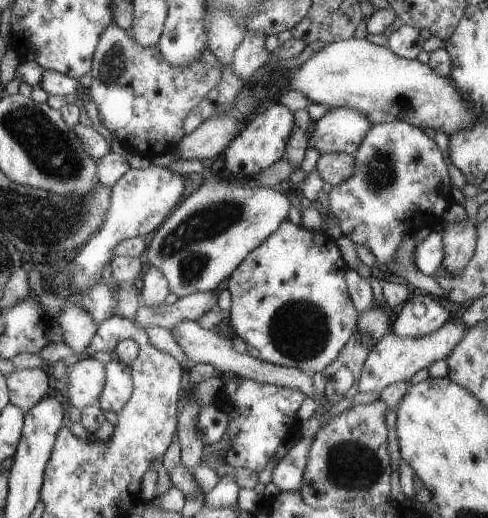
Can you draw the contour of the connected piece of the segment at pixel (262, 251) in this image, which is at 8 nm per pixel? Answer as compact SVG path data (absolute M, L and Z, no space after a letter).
M289 219L282 221L281 225L275 230L275 233L272 233L261 245L258 245L253 251L247 254L247 257L243 258L237 269L231 273L223 284L223 287L228 290L232 297L230 309L231 325L236 335L245 341L248 354L255 357L255 359L260 359L267 363L289 368L299 368L301 371L308 372L312 375L318 371L322 372L328 365L331 365L339 355L341 349L343 349L345 343L349 341L353 331L355 331L359 316L348 290L346 270L346 263L343 260L343 255L341 255L335 238L322 230L309 231L309 229L305 229L302 225L293 224Z

